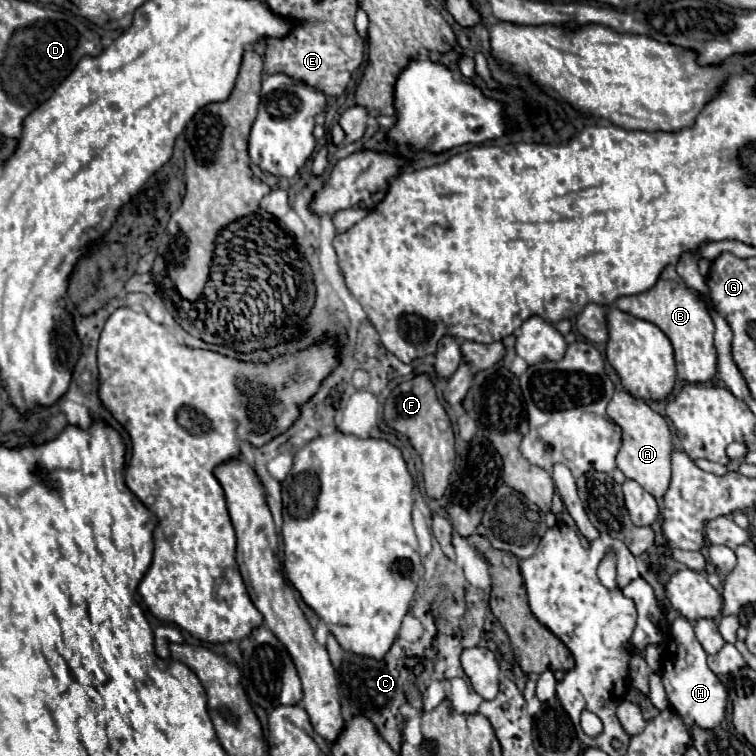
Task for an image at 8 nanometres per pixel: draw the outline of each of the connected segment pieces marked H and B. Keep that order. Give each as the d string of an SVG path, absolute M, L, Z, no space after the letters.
M677 618L671 628L671 642L667 646L667 660L663 664L663 674L671 674L669 678L661 678L669 706L679 714L685 728L699 726L703 730L713 730L725 718L727 708L727 690L721 680L707 666L707 652L701 648L697 638L693 636L693 624L685 618Z
M667 266L651 290L635 296L621 296L615 304L619 310L635 318L647 320L663 330L663 334L671 340L671 346L675 350L677 378L687 382L709 382L713 378L713 374L717 372L717 352L713 346L713 332L715 332L713 320L707 312L705 300L683 284L683 280L675 272L675 266Z

